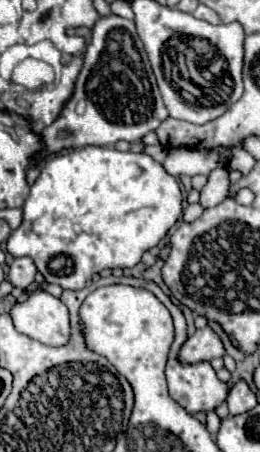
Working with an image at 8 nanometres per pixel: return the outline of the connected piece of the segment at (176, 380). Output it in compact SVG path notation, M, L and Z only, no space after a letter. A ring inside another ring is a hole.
M108 276L108 278L100 278L100 286L106 286L106 284L130 284L130 286L138 286L138 288L146 288L150 292L156 294L156 298L170 310L172 318L174 318L174 328L176 328L176 338L174 338L174 344L170 348L170 358L168 358L168 364L166 364L166 378L168 378L168 392L170 392L170 398L174 398L186 412L190 414L196 414L196 412L208 412L208 410L214 410L216 406L220 406L226 396L228 396L228 384L220 382L214 368L210 366L210 362L196 362L196 364L182 364L178 360L178 354L180 354L180 346L186 342L186 318L182 314L182 310L172 304L172 300L150 280L144 280L144 278L132 278L132 276Z

